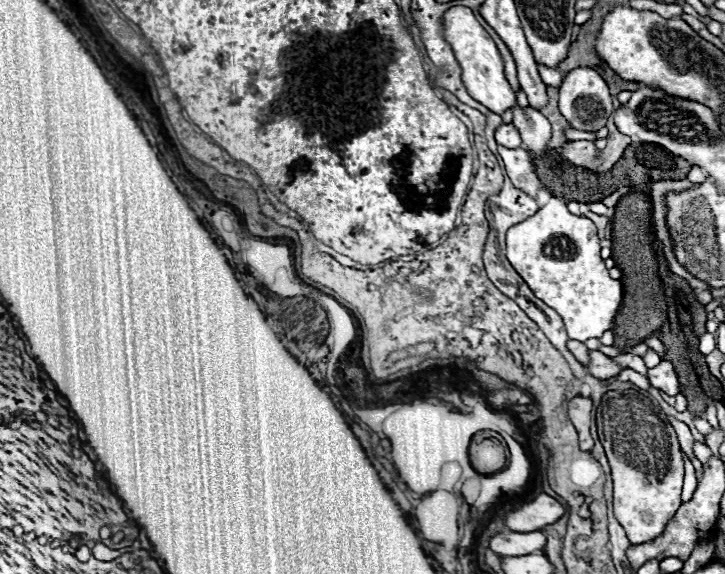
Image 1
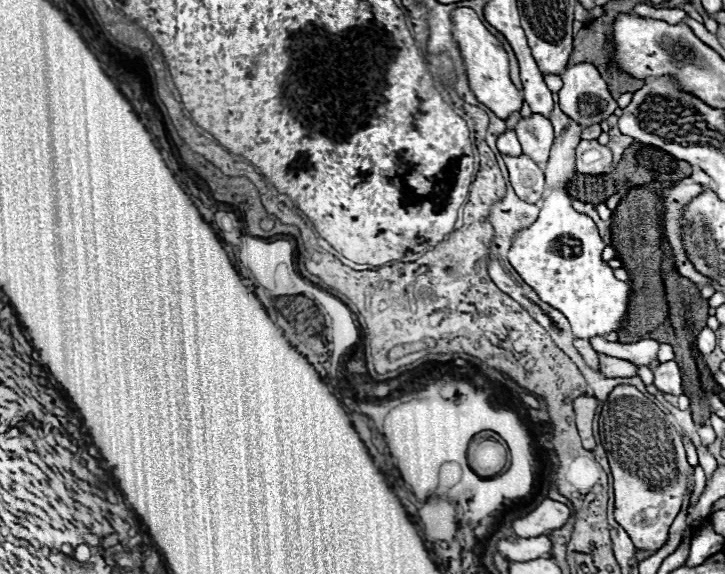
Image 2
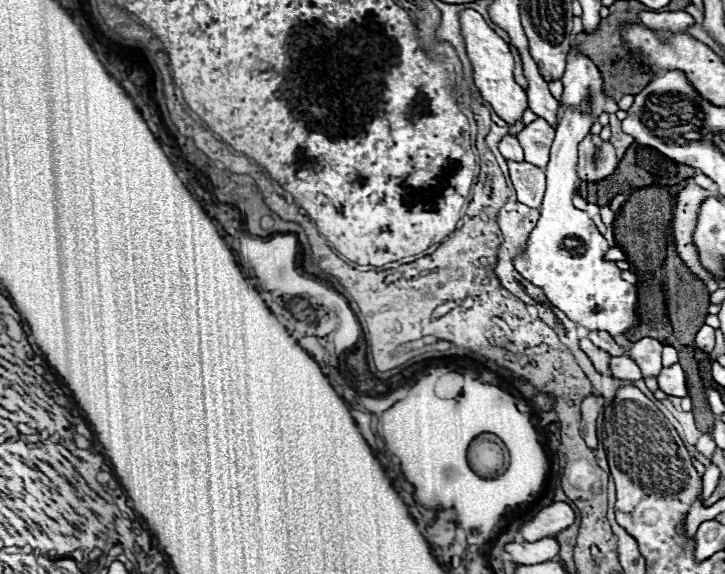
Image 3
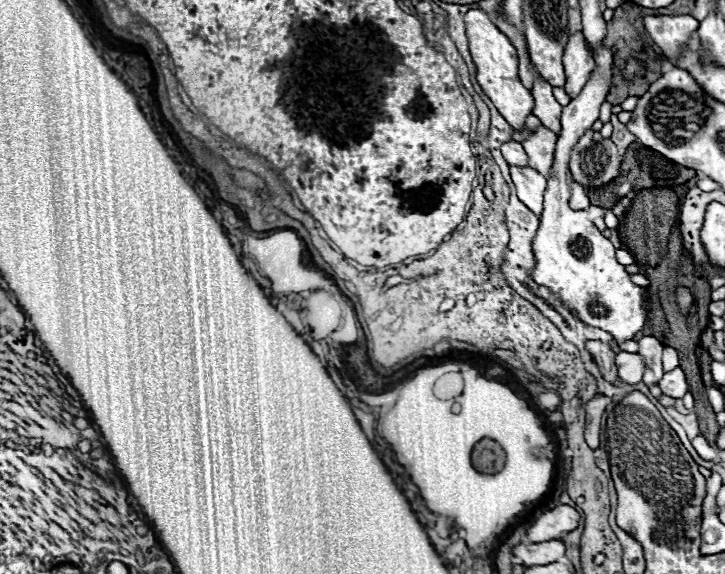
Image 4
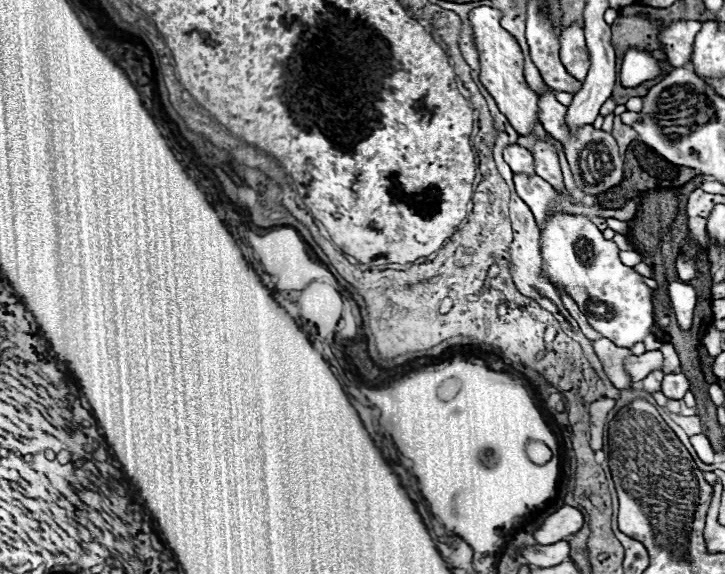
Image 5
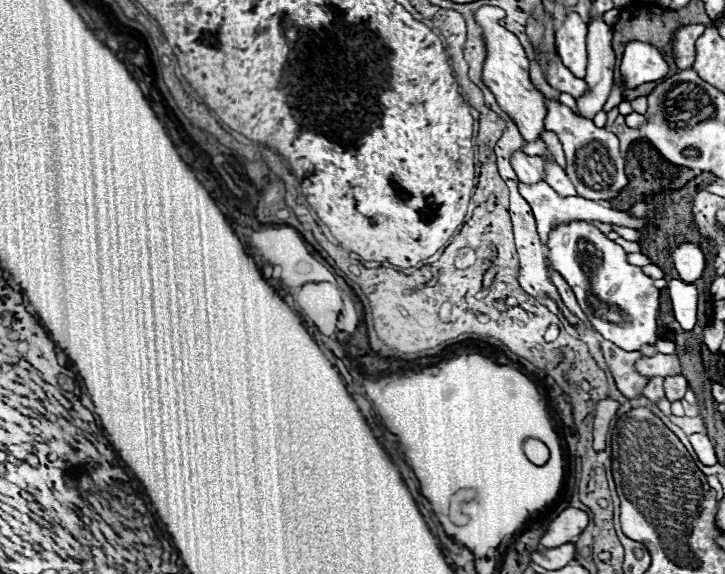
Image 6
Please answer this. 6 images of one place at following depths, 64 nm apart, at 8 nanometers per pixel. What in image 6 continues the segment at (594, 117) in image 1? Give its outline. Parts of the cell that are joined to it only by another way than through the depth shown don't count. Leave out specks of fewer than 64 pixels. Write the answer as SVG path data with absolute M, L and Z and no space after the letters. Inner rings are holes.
M568 14L564 26L556 32L556 52L564 66L576 76L584 78L586 74L586 24L578 14Z

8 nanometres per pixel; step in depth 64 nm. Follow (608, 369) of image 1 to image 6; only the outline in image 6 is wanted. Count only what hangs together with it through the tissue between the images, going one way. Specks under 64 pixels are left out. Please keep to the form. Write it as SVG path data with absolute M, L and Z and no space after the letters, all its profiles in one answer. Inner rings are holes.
M678 350L674 356L664 356L660 352L640 358L634 362L634 368L640 376L676 376L682 374L680 368L680 358L678 358Z

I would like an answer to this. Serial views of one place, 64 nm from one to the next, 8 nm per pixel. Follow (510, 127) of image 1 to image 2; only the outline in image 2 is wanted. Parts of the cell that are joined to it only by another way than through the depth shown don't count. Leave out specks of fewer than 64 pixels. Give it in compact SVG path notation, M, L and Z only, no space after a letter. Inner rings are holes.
M504 130L504 132L498 136L496 144L498 144L498 150L500 150L502 154L508 152L508 154L514 154L514 156L516 156L516 154L522 152L522 150L520 150L520 142L518 142L514 130Z

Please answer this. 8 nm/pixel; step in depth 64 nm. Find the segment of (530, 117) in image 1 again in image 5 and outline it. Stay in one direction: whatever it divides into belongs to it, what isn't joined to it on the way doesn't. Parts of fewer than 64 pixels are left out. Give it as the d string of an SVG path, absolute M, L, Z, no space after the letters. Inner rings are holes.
M536 140L536 144L530 148L532 156L534 156L534 170L538 176L542 176L544 180L548 180L552 186L556 188L564 188L562 182L562 172L560 172L560 164L558 164L558 156L556 156L556 148L550 140Z

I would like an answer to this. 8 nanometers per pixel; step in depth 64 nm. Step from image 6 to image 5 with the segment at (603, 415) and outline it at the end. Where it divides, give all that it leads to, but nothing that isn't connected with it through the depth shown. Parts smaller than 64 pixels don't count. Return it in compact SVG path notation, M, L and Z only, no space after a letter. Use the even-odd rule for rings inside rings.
M600 398L590 404L590 448L600 450L602 448L602 434L604 434L604 420L606 414L614 408L612 398Z

